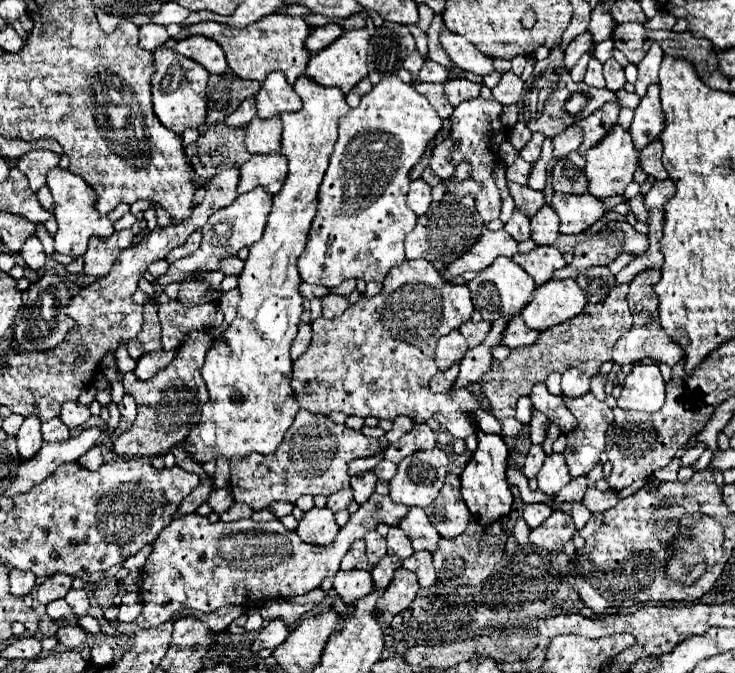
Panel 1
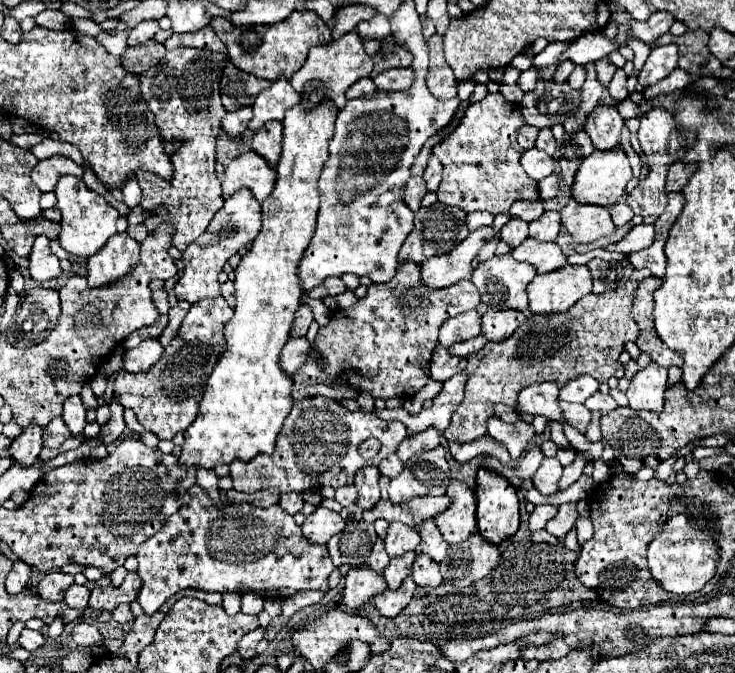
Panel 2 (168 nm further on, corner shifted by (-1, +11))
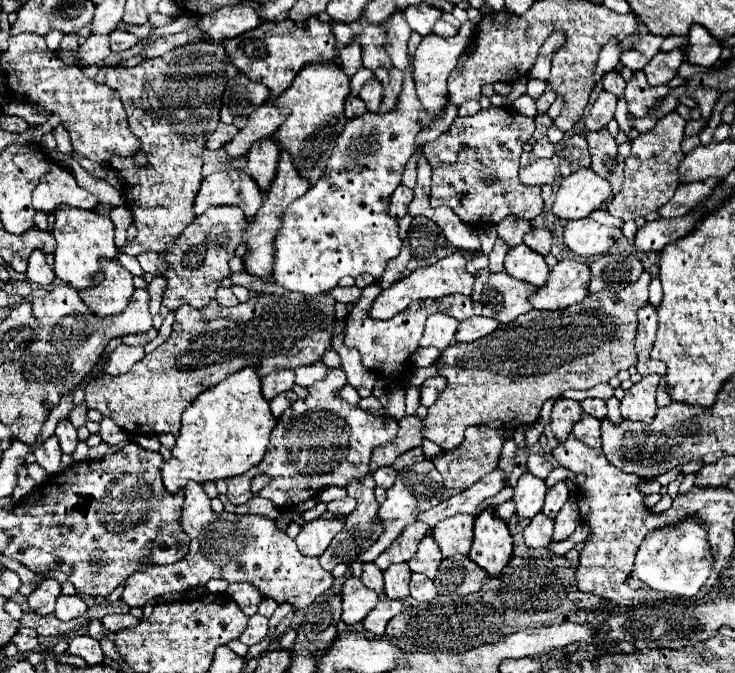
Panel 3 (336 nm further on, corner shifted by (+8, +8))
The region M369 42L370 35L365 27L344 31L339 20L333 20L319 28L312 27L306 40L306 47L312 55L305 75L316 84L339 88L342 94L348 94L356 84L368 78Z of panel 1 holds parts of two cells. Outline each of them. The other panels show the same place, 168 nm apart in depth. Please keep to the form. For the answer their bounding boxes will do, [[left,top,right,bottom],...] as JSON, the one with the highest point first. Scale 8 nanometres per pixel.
[[306,20,344,55],[305,27,370,94]]

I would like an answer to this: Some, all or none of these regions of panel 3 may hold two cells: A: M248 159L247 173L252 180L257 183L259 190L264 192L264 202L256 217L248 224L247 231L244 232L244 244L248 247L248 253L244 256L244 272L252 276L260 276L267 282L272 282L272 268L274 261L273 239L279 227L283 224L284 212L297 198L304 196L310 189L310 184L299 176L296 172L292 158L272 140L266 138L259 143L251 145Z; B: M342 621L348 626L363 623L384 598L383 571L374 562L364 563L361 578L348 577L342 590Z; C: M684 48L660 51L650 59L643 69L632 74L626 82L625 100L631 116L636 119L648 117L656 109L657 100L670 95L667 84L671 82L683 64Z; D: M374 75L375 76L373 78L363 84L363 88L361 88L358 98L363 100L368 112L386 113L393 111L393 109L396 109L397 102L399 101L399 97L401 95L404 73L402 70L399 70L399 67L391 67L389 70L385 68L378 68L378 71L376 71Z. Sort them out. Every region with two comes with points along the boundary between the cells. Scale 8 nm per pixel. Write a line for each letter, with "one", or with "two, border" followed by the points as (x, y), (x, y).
A: two, border (280, 151), (276, 173), (265, 193)
B: two, border (359, 579), (370, 589), (381, 597)
C: two, border (643, 71), (645, 79), (650, 85), (666, 85)
D: two, border (373, 77), (382, 87), (378, 112)

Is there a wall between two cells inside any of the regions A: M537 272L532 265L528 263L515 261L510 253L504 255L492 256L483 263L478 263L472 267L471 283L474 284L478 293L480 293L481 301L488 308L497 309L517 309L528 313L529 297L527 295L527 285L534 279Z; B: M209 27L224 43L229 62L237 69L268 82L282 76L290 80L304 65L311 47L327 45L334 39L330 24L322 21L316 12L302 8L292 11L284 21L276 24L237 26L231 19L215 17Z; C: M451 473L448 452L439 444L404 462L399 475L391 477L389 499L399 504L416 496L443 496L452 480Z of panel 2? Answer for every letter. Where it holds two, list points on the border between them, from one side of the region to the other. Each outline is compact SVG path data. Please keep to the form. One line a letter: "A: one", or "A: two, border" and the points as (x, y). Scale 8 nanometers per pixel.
A: one
B: one
C: one

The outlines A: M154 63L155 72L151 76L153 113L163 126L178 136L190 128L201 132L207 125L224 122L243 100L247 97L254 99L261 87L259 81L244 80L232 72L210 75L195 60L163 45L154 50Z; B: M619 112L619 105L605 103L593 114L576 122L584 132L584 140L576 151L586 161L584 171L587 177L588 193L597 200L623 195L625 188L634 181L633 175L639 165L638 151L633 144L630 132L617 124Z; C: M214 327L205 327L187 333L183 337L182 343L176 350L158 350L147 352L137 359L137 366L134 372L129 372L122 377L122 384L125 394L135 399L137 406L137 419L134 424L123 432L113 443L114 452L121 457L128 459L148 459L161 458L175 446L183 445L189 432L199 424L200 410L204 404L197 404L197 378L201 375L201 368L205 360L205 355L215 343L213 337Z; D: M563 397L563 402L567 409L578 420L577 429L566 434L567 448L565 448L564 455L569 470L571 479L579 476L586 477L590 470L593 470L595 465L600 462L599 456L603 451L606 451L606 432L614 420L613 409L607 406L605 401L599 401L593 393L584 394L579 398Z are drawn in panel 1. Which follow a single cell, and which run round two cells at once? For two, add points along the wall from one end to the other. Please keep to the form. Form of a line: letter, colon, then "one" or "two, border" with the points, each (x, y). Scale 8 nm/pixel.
A: two, border (210, 75), (206, 86), (207, 111), (205, 120), (207, 124)
B: two, border (616, 124), (598, 143), (584, 154), (584, 157)
C: two, border (176, 350), (173, 359), (168, 365), (150, 379), (142, 380), (133, 373)
D: one

